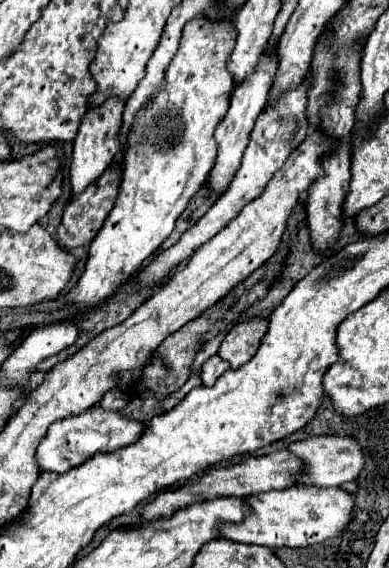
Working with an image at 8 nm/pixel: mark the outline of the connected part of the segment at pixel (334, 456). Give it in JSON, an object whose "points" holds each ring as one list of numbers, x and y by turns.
{"points":[[308,437,304,441,296,441,288,445,288,451,292,451,296,457,300,457,306,465,306,471,300,475,300,483,304,485,318,485,318,487,338,487,346,481,352,481,360,475,360,471,366,465,364,453,360,443,354,437]]}

